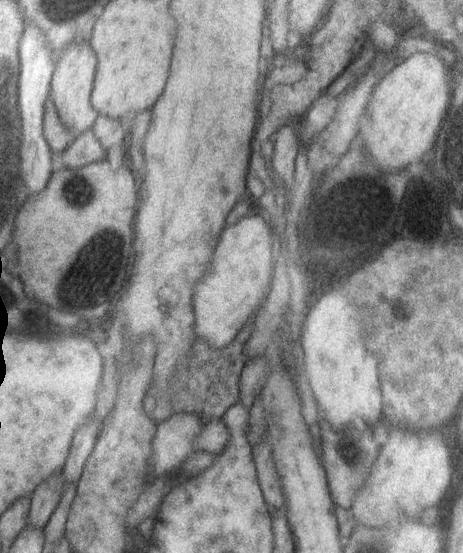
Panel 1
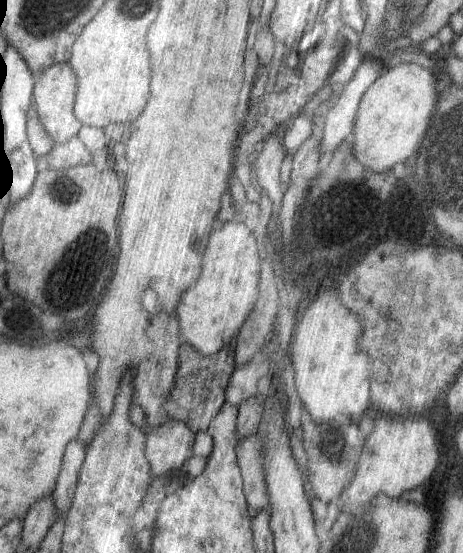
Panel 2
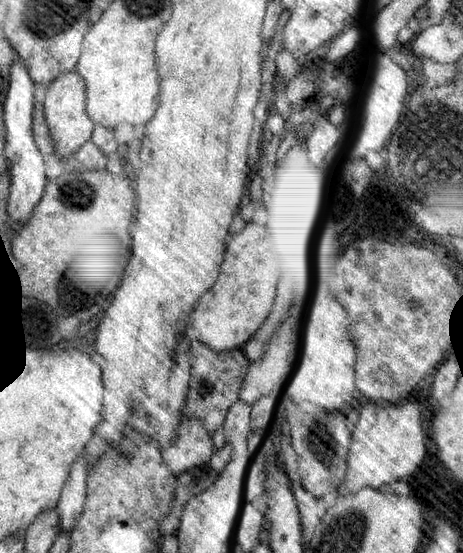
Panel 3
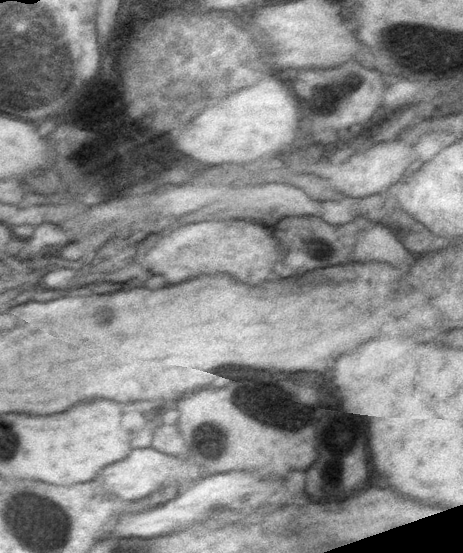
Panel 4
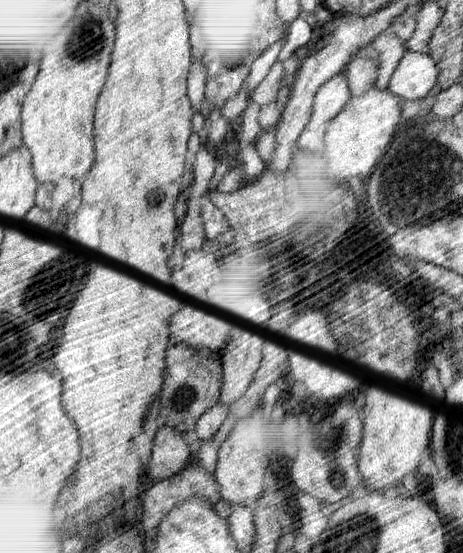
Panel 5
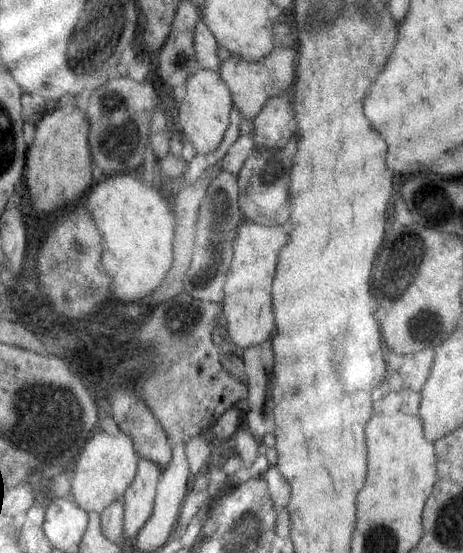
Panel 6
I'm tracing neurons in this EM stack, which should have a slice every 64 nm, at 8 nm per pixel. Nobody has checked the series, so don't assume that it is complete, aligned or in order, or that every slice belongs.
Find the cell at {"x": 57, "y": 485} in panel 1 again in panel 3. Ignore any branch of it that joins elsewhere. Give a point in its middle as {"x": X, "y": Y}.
{"x": 40, "y": 537}

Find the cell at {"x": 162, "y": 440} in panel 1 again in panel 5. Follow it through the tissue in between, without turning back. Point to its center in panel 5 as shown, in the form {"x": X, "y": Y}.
{"x": 171, "y": 453}

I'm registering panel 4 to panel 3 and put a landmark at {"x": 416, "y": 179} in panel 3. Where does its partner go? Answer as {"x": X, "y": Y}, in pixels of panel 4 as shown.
{"x": 54, "y": 85}

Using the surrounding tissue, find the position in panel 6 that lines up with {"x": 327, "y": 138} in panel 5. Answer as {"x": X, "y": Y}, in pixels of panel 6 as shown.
{"x": 139, "y": 469}

